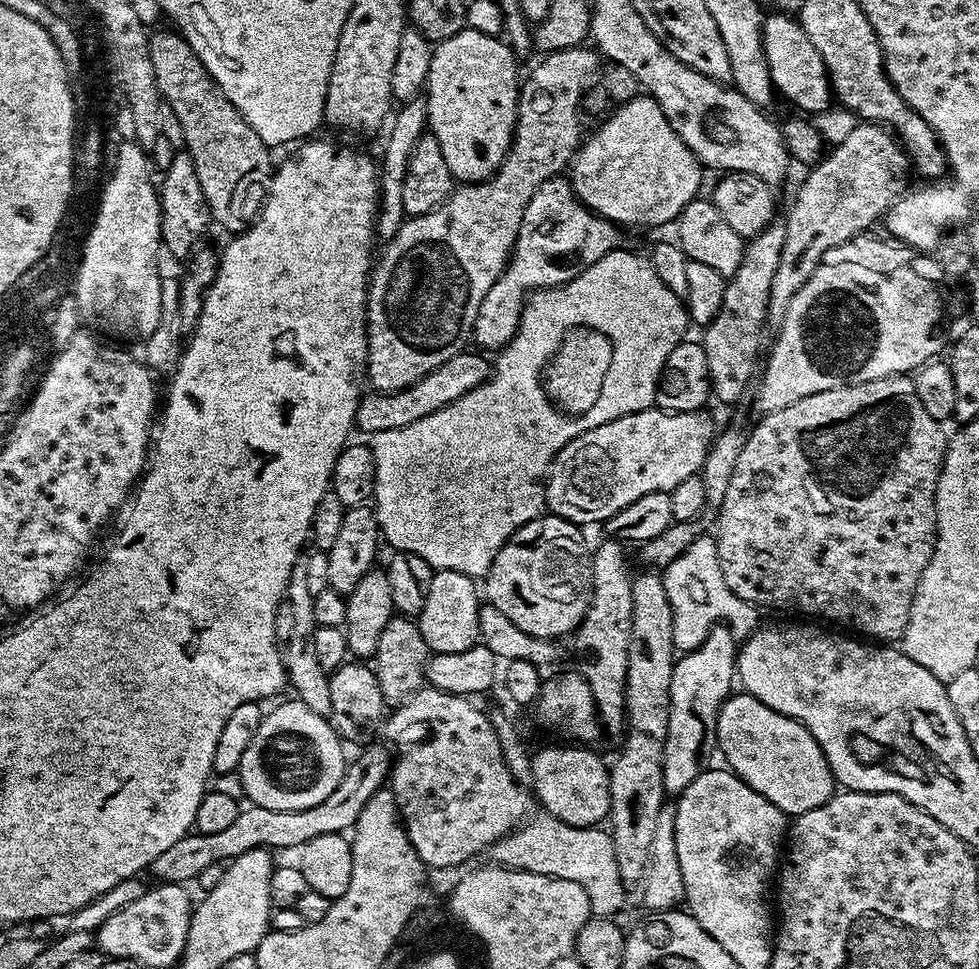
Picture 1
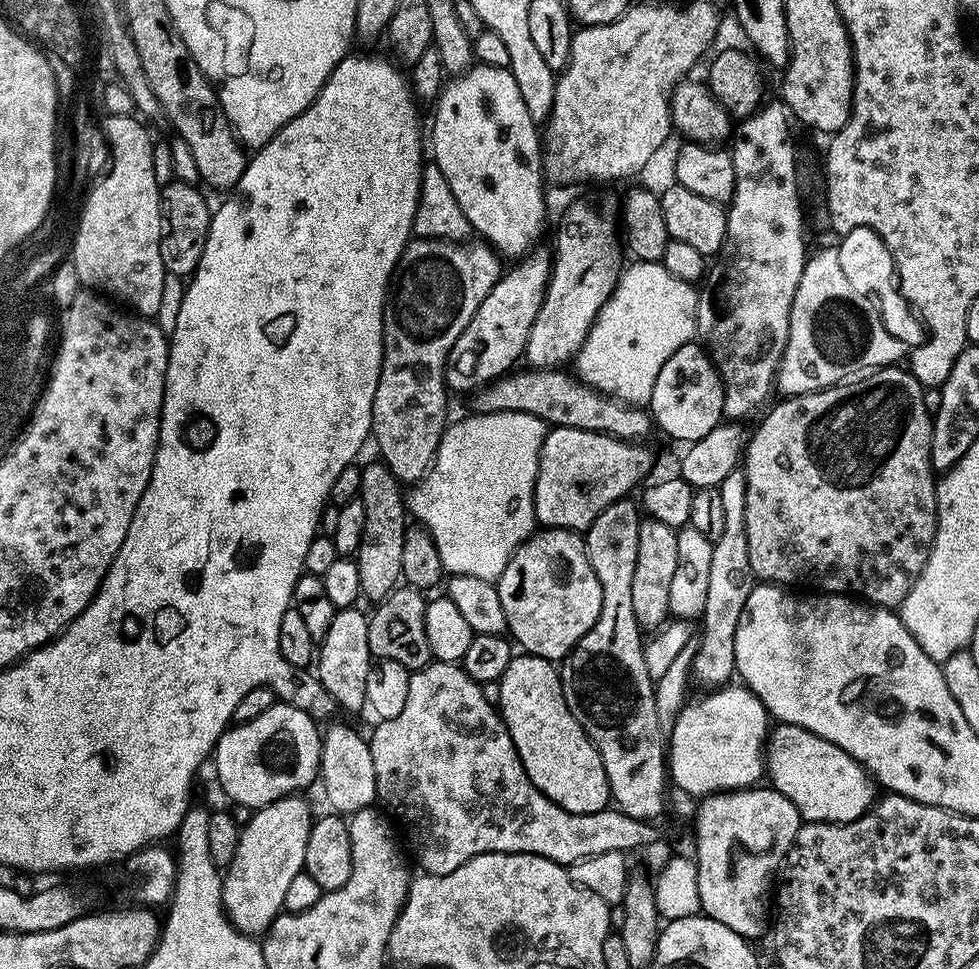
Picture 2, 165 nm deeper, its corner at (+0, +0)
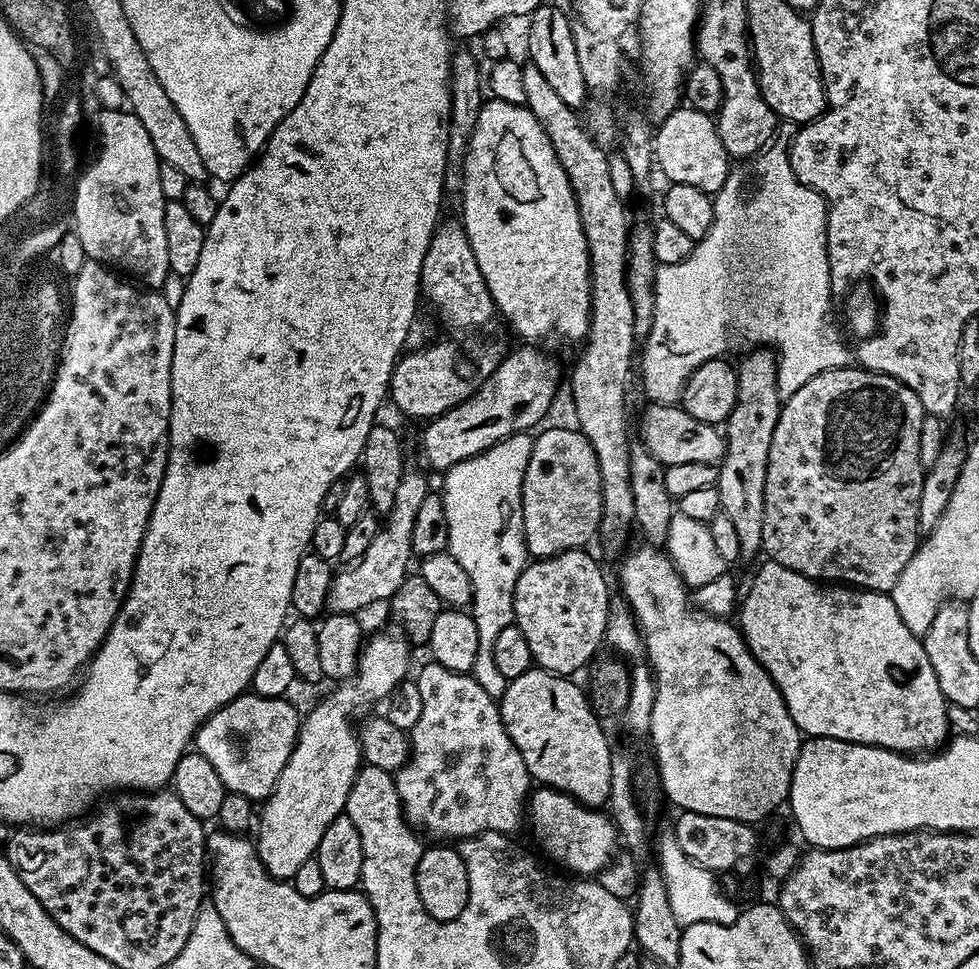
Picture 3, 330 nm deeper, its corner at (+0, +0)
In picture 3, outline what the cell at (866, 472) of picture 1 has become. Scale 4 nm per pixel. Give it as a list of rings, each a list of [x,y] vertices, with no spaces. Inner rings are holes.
[[[859,366],[827,368],[822,374],[814,374],[806,386],[794,390],[781,403],[778,426],[774,426],[774,438],[770,441],[770,462],[766,462],[766,494],[762,514],[762,552],[771,563],[781,564],[811,580],[839,582],[844,586],[855,586],[870,592],[891,593],[893,586],[902,578],[906,562],[914,558],[916,549],[922,543],[922,533],[918,526],[918,502],[922,498],[922,482],[926,469],[919,457],[922,420],[925,414],[918,394],[910,386],[902,386],[894,378],[881,372],[867,372]]]

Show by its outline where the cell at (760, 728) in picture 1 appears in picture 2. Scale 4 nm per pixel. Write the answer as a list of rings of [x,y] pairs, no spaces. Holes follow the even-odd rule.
[[[777,723],[766,741],[766,776],[771,787],[790,798],[804,822],[854,822],[866,814],[878,796],[871,776],[846,750],[796,724]]]

